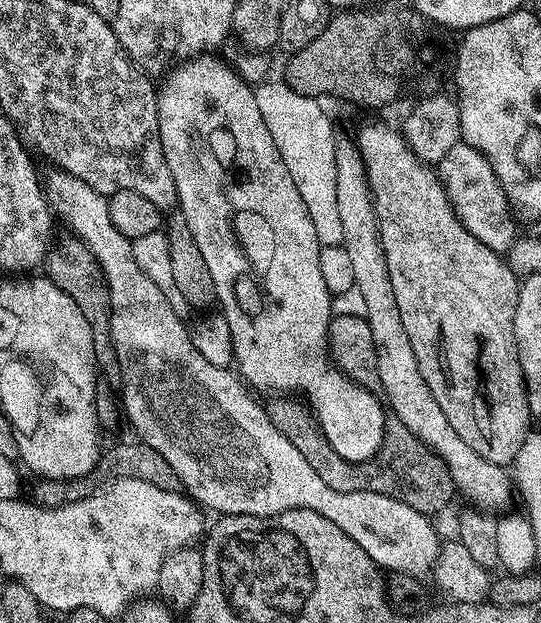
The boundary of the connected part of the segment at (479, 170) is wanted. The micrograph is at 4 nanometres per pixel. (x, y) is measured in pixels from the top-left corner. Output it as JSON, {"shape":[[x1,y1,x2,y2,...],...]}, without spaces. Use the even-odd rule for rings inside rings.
{"shape":[[459,141,436,164,435,173,441,179,447,200,463,228,467,228,467,232,471,232,479,244,487,244,487,248,498,252,508,251,518,237,518,223,510,211,509,203,505,201,505,193,497,183,489,161,475,148]]}

